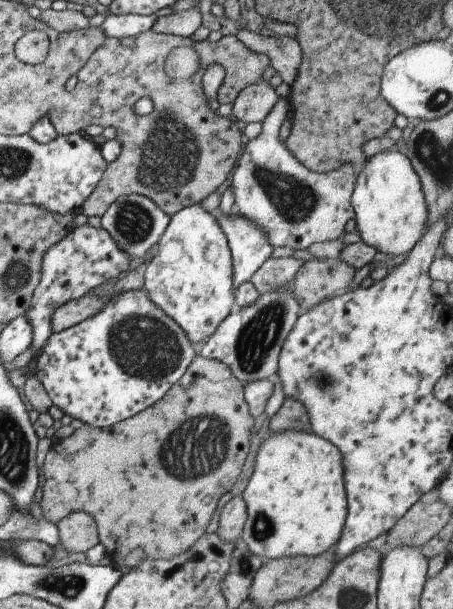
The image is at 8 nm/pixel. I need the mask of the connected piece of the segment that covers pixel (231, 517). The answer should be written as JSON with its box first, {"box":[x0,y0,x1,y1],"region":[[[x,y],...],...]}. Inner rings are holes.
{"box":[216,496,246,543],"region":[[[233,496],[225,503],[219,515],[219,527],[216,533],[221,540],[240,543],[239,538],[246,521],[246,506],[241,496]]]}

